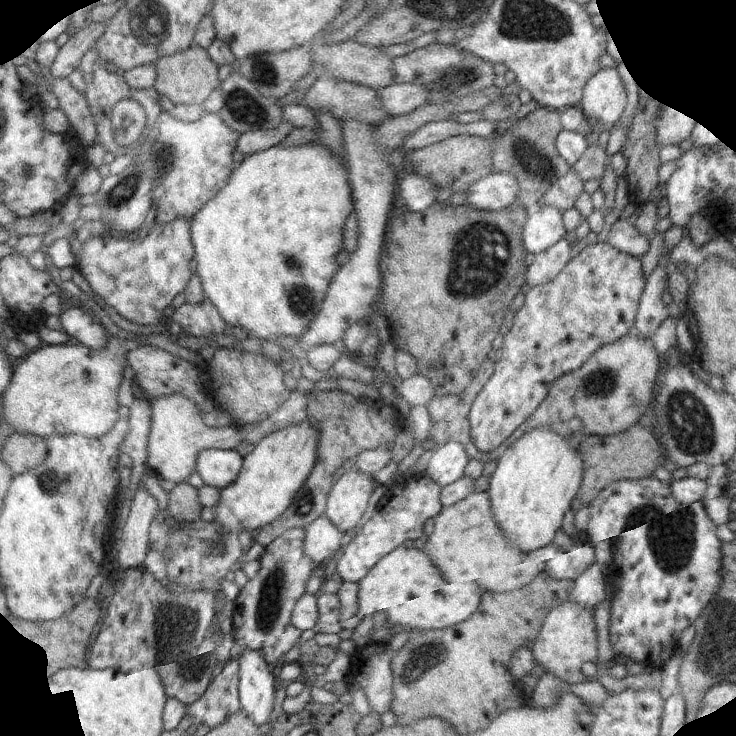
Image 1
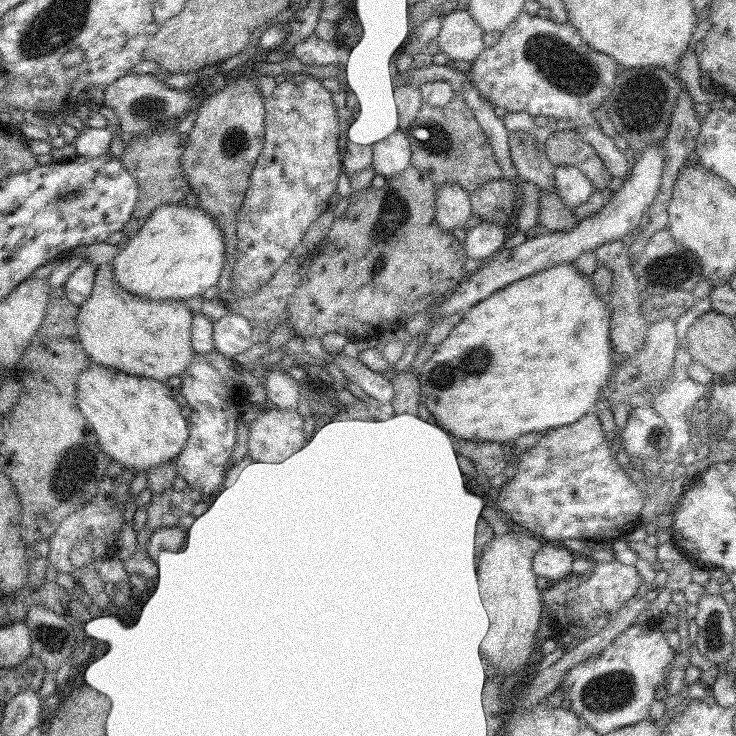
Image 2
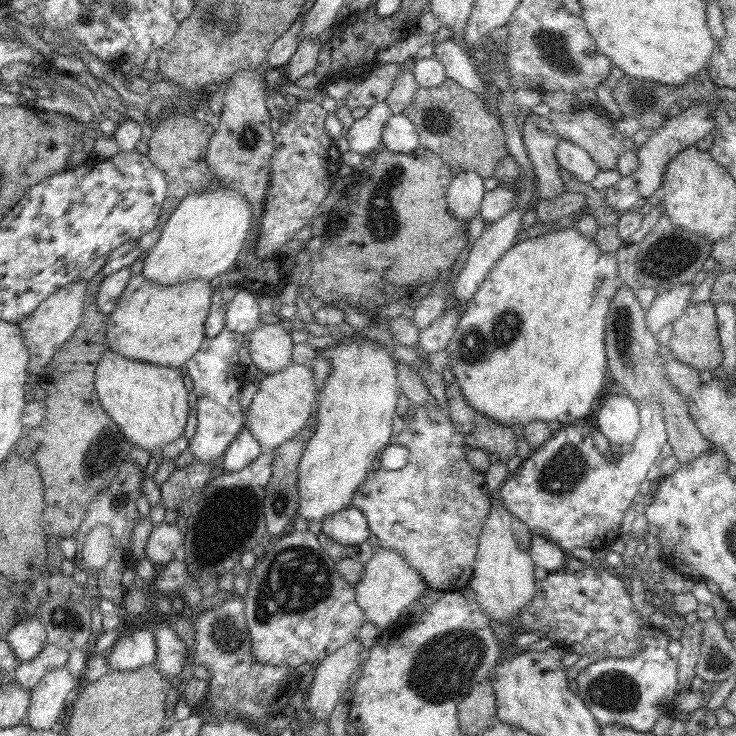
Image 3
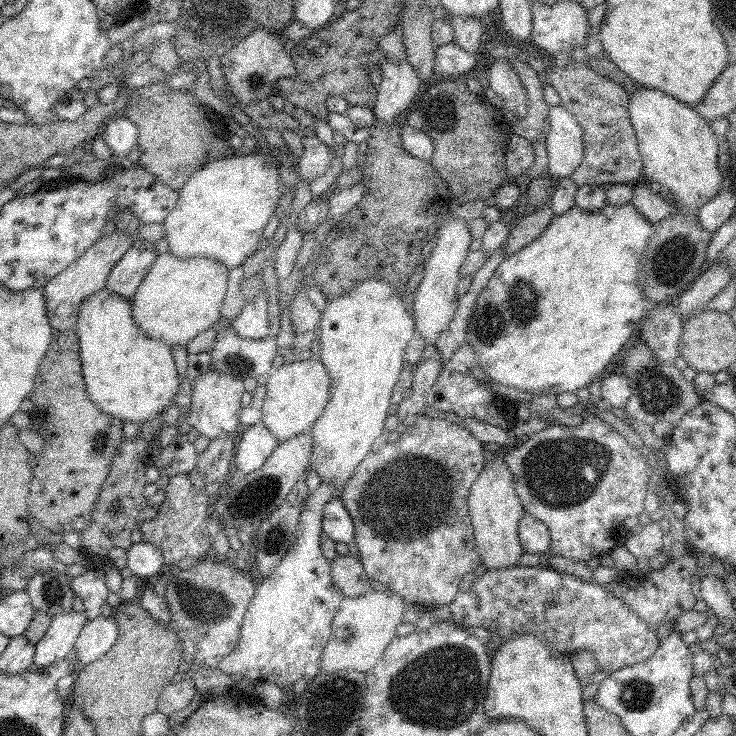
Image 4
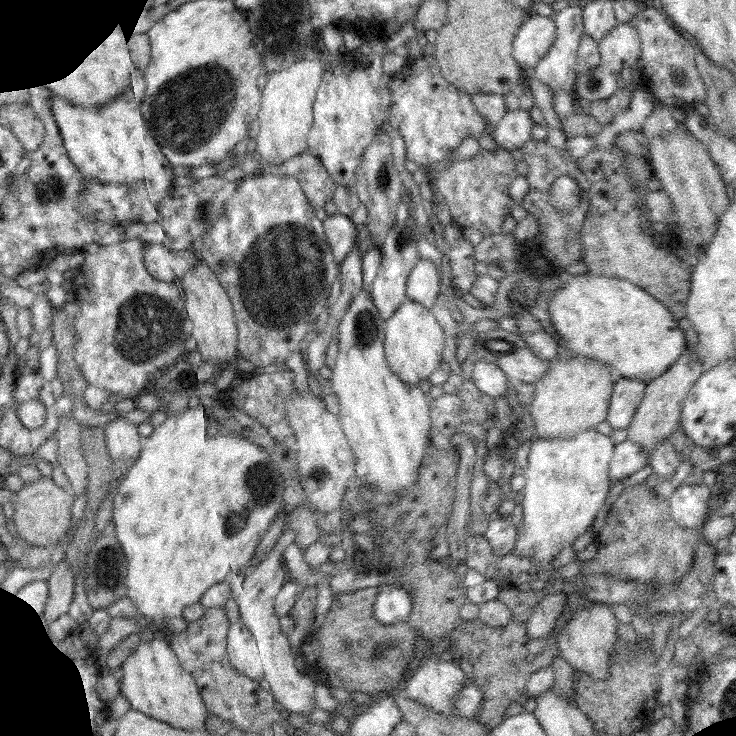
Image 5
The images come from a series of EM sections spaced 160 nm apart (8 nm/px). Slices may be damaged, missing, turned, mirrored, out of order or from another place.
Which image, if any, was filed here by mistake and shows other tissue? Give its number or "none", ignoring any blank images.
none

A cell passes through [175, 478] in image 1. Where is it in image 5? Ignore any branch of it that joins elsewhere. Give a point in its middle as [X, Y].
[286, 112]

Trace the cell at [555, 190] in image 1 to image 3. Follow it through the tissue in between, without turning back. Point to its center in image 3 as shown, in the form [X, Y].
[403, 92]

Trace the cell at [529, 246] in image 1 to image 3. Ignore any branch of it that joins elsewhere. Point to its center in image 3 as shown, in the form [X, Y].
[398, 136]

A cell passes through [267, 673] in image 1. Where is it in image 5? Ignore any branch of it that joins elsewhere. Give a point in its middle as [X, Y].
[537, 32]

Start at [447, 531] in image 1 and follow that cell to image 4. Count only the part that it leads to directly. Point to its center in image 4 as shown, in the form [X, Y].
[178, 299]

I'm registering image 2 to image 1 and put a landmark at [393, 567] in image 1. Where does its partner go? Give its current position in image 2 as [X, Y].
[170, 431]

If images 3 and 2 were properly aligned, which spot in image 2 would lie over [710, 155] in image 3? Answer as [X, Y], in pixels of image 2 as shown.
[709, 156]

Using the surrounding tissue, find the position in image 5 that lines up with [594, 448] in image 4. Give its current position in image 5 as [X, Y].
[124, 362]

